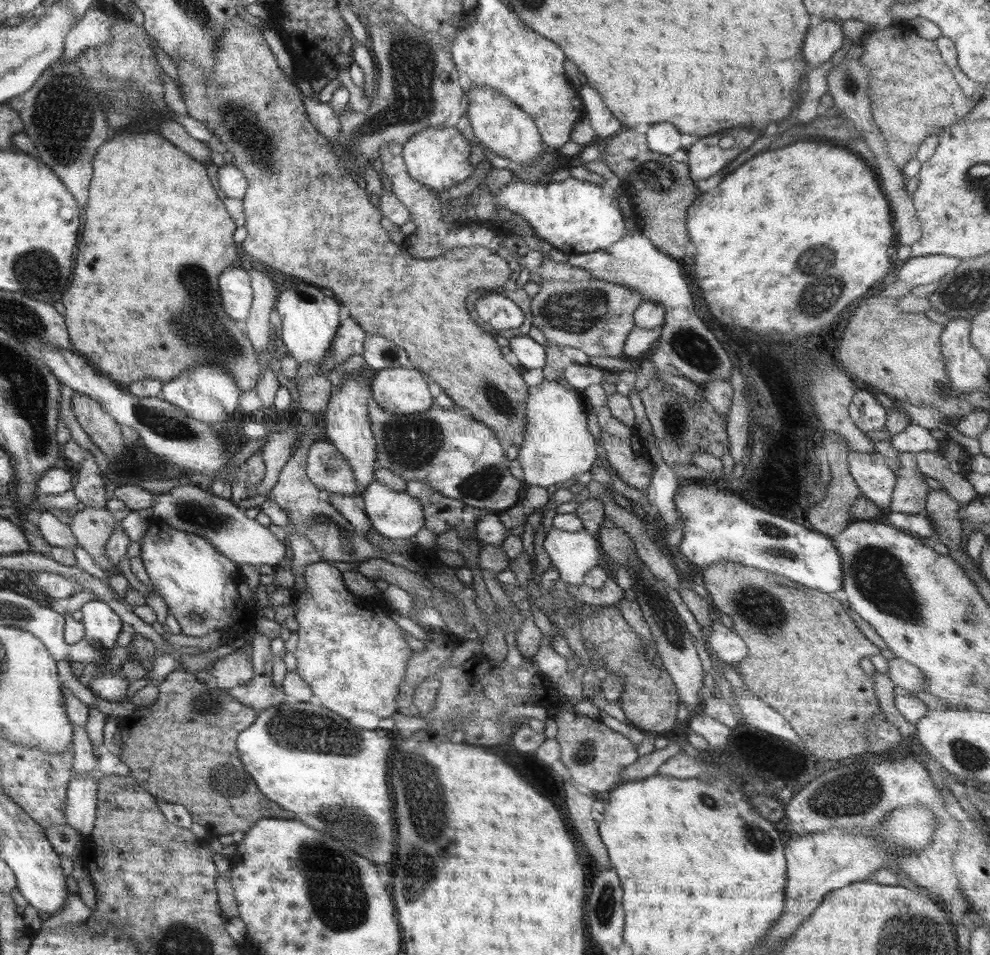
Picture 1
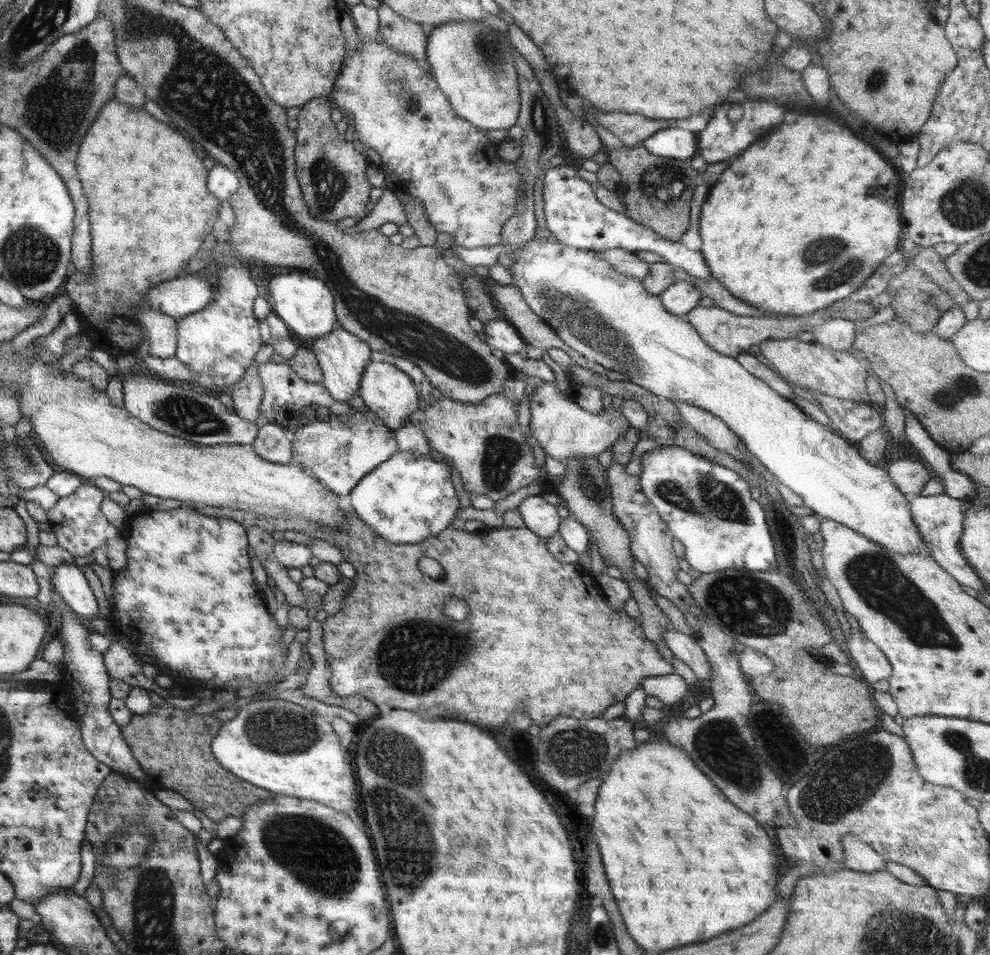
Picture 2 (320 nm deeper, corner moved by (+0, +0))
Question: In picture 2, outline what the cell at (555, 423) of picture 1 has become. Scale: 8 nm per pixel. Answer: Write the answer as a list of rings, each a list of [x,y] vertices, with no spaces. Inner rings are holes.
[[[540,379],[536,388],[536,393],[529,400],[530,435],[536,438],[550,458],[558,462],[566,462],[568,458],[580,456],[598,457],[621,438],[625,430],[632,427],[619,409],[605,409],[602,414],[593,414],[582,409],[570,391],[565,396],[560,395],[555,382]]]

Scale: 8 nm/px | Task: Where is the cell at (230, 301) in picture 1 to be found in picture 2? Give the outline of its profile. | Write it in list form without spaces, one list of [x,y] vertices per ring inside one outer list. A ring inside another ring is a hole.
[[[183,274],[147,292],[149,308],[175,318],[202,311],[215,302],[215,286],[195,274]]]

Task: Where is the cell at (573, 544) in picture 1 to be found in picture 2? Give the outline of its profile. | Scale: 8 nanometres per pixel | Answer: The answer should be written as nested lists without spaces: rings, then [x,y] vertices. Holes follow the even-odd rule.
[[[542,495],[528,496],[517,506],[517,509],[526,528],[542,539],[548,540],[559,532],[563,519],[558,514],[557,506],[548,503]]]

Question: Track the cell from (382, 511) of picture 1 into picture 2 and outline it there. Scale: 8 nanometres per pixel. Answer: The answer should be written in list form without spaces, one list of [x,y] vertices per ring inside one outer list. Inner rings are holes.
[[[399,450],[359,480],[358,486],[350,494],[350,509],[354,510],[366,526],[376,531],[378,536],[394,544],[418,544],[440,534],[456,520],[460,497],[459,492],[454,489],[453,476],[454,473],[446,462],[437,462],[430,454],[422,456]]]

